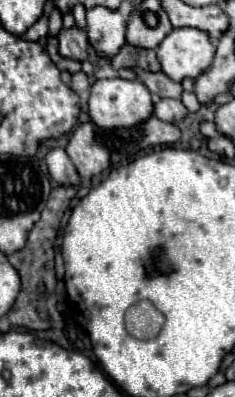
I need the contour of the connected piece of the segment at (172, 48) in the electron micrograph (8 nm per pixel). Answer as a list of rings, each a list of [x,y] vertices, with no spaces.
[[[176,28],[158,46],[162,72],[172,80],[198,78],[210,68],[216,44],[210,34],[198,28]]]

